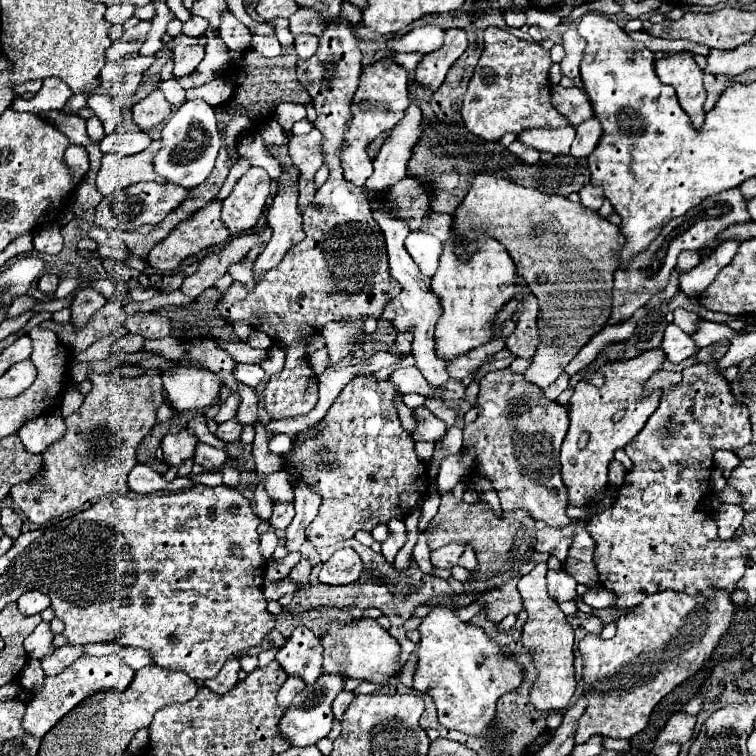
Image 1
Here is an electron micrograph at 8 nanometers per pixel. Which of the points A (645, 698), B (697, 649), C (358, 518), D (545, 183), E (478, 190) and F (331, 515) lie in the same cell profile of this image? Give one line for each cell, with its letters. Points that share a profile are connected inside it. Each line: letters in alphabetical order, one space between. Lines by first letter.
A B
C F
D
E

